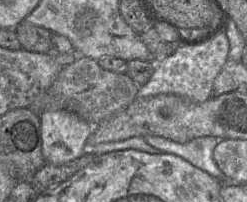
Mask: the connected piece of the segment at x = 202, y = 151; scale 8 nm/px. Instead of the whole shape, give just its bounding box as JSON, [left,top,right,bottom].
[144,135,226,183]

